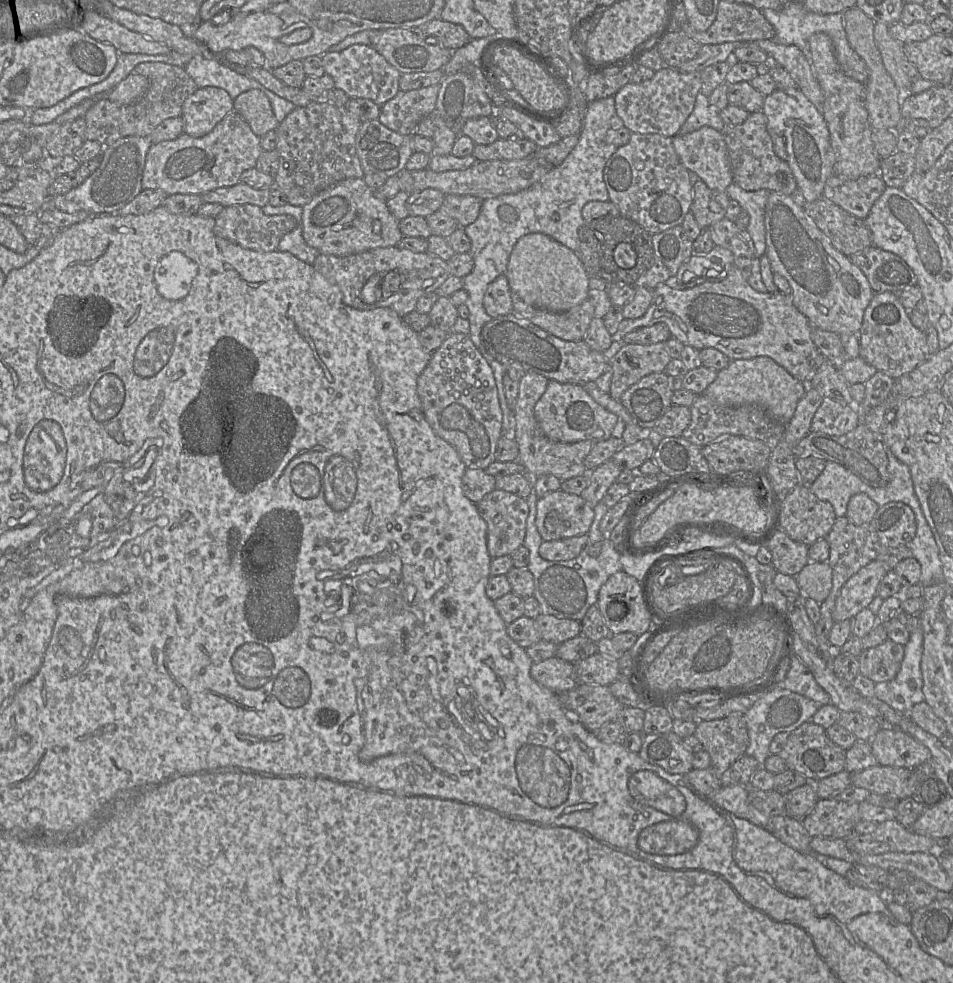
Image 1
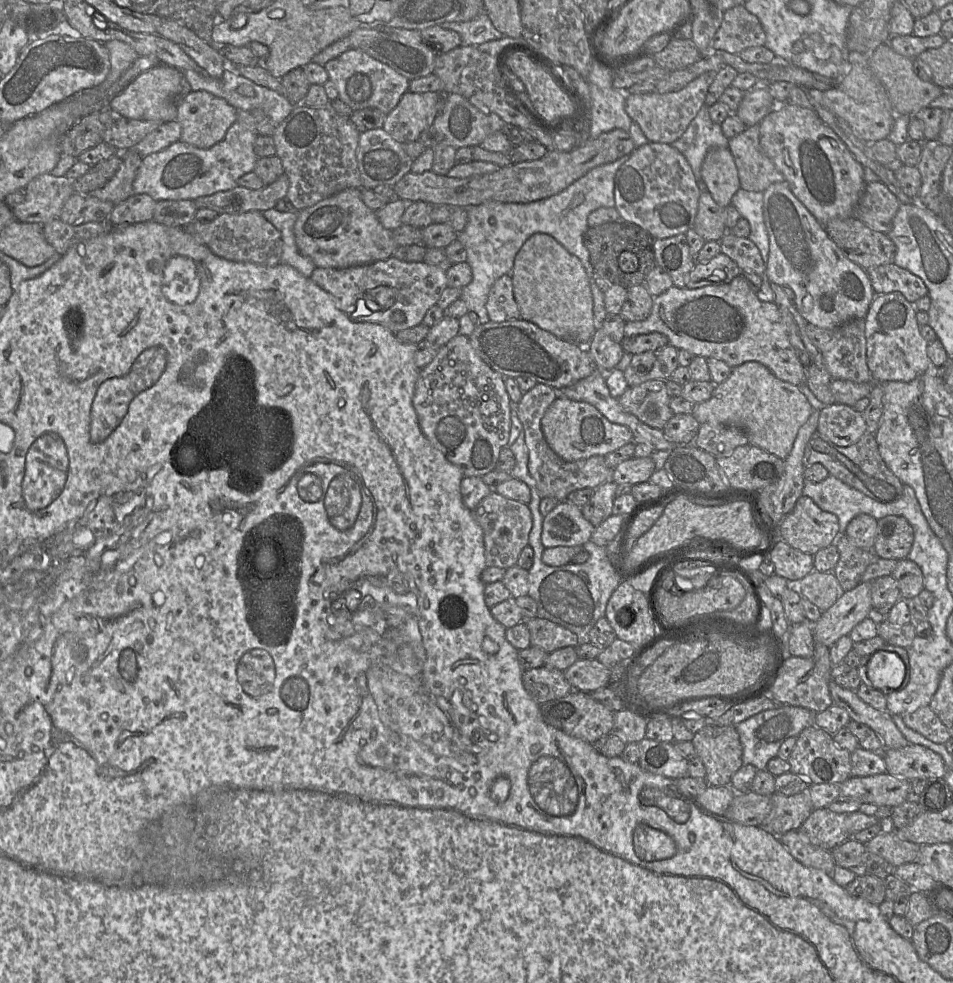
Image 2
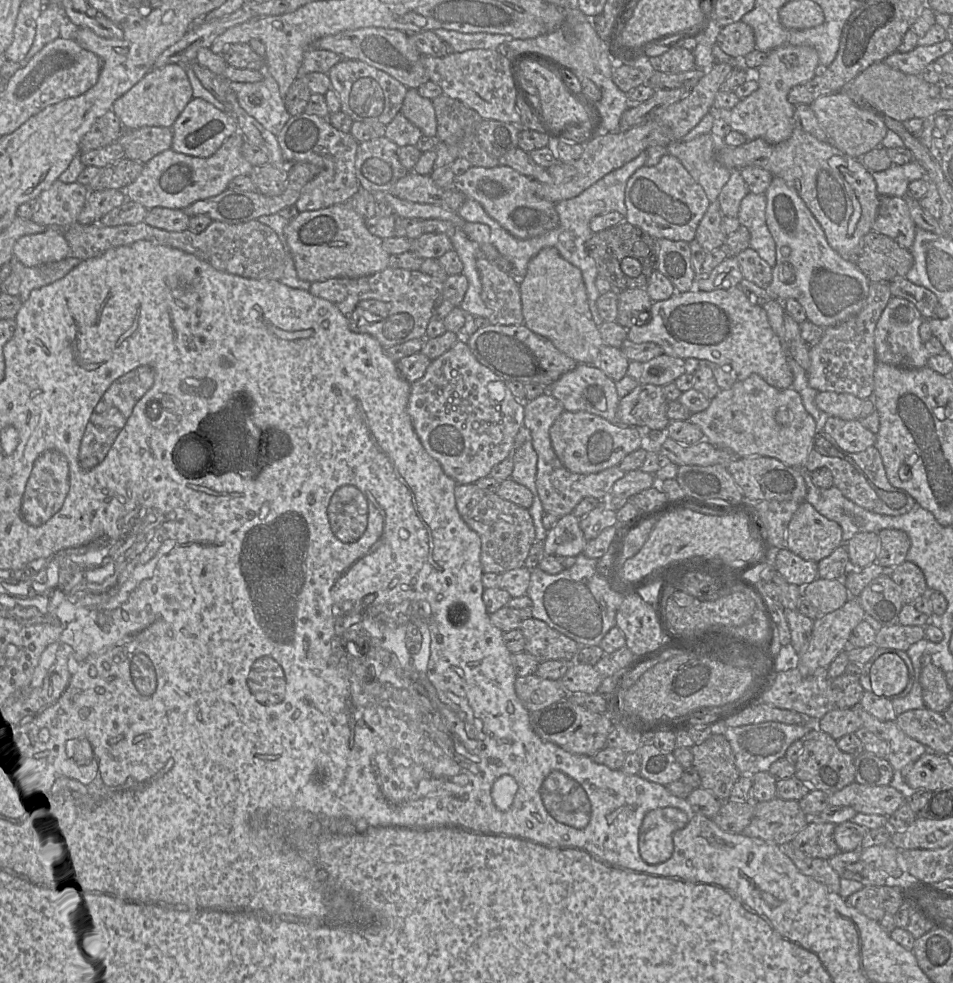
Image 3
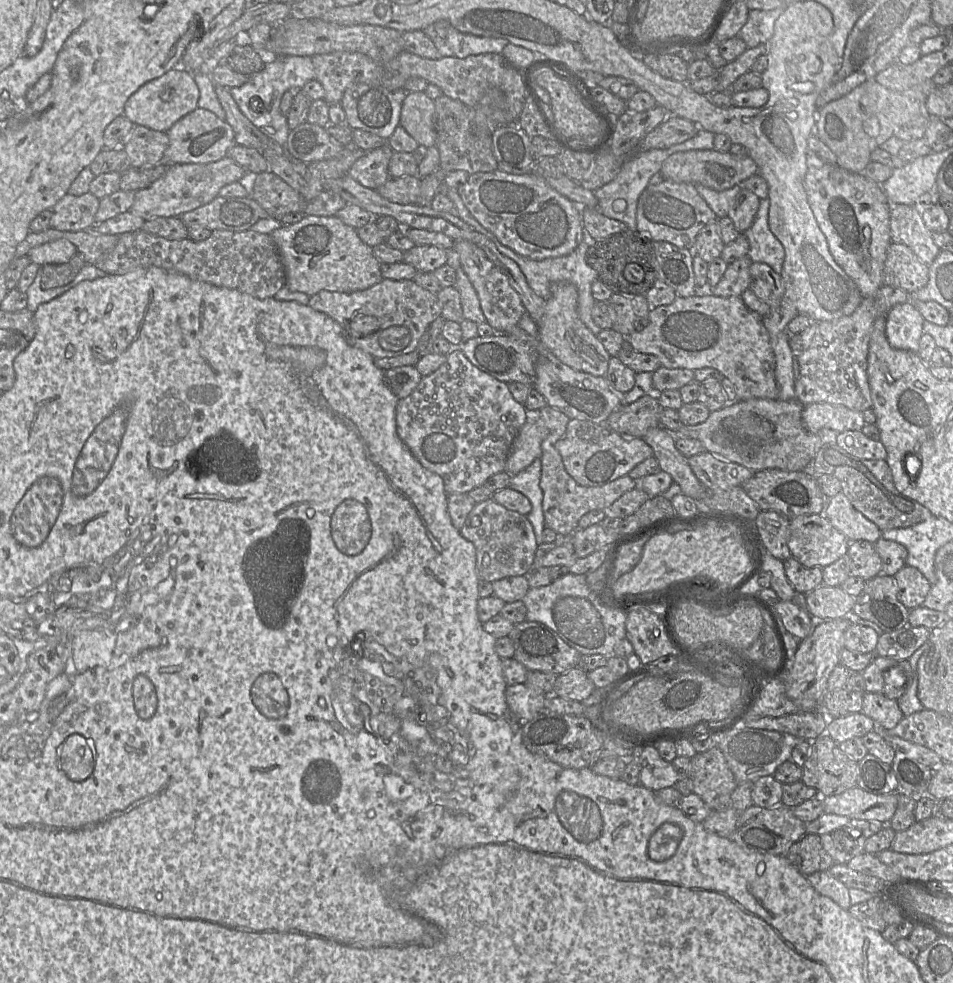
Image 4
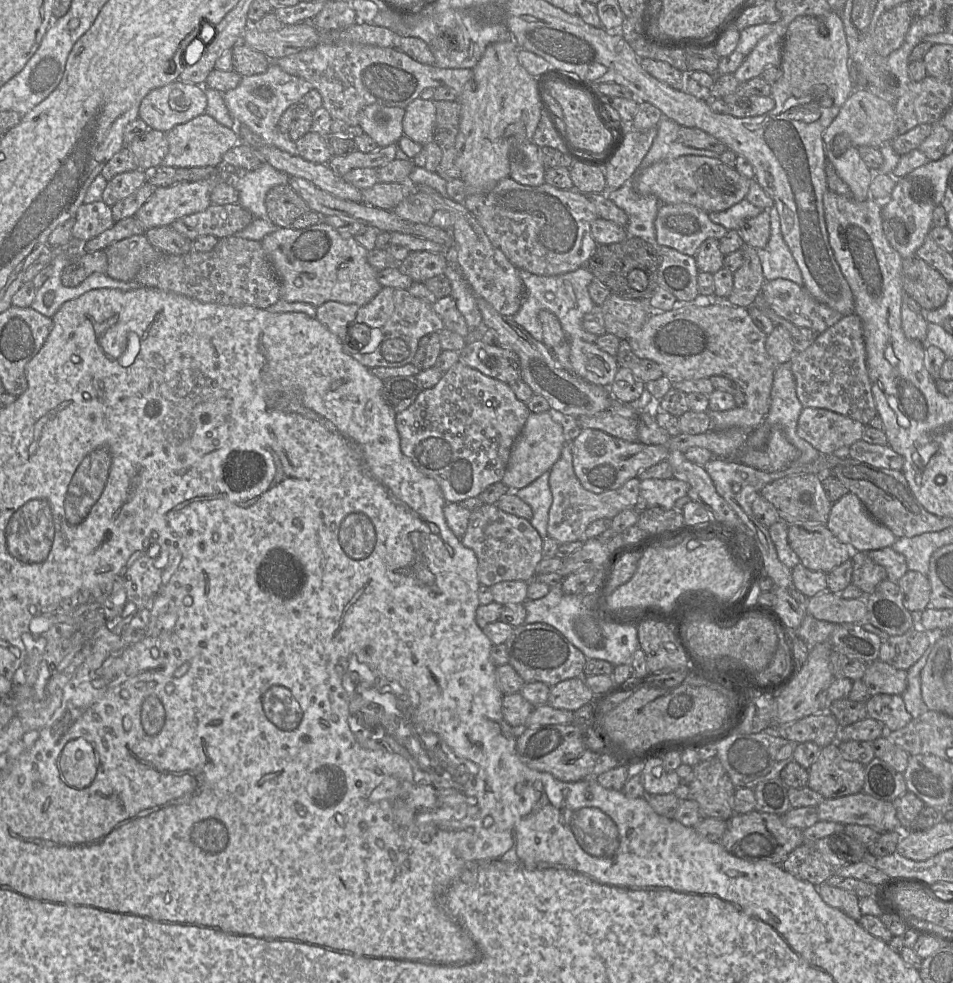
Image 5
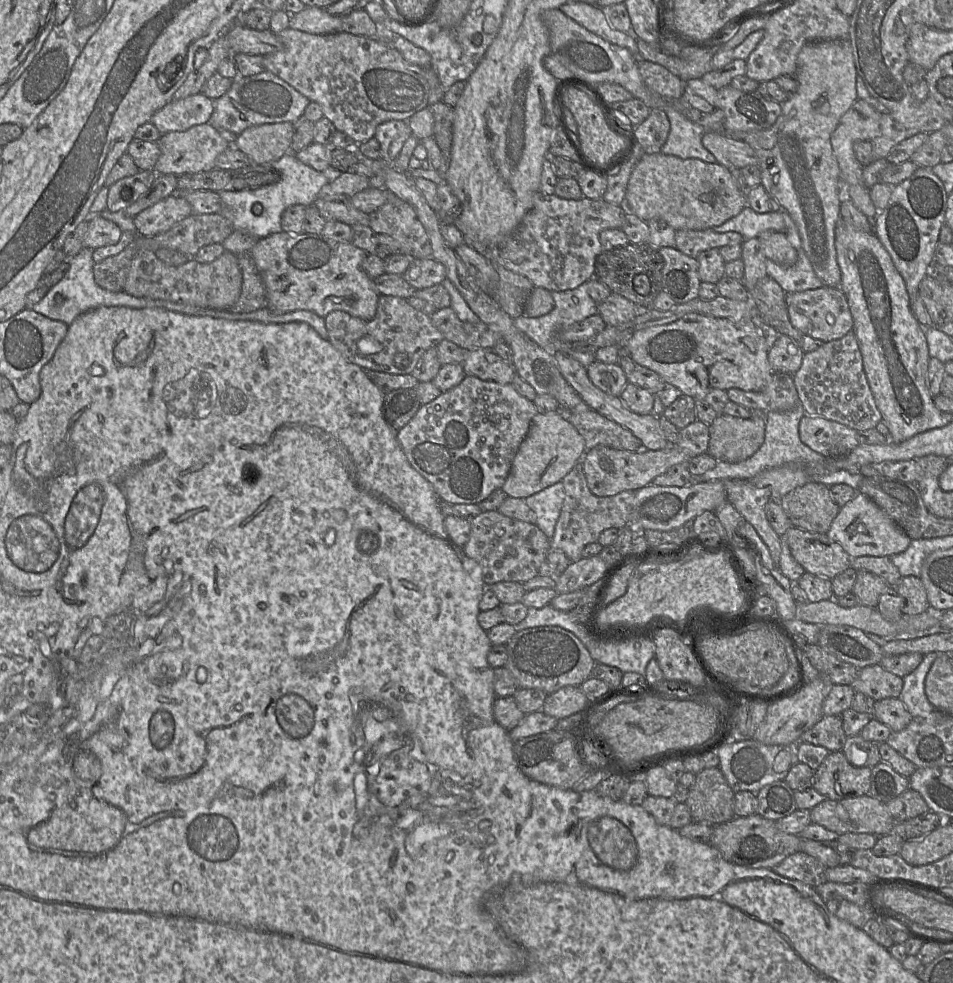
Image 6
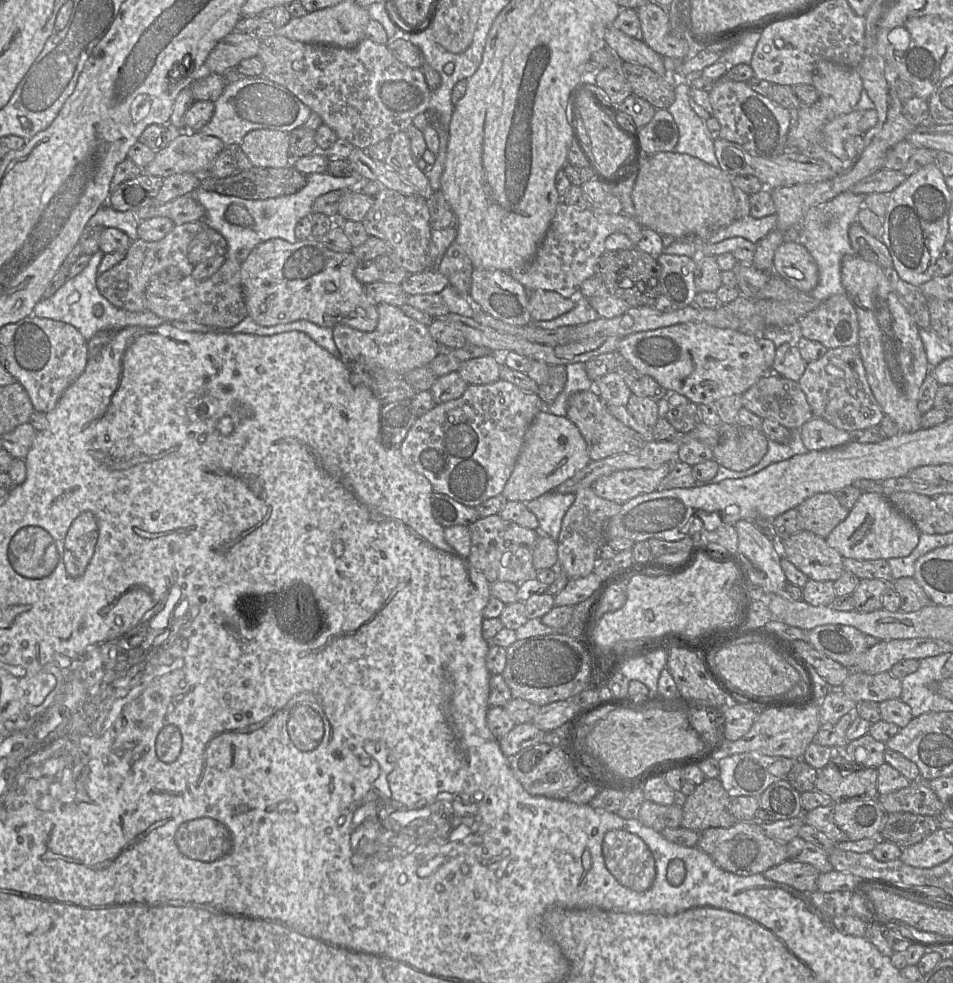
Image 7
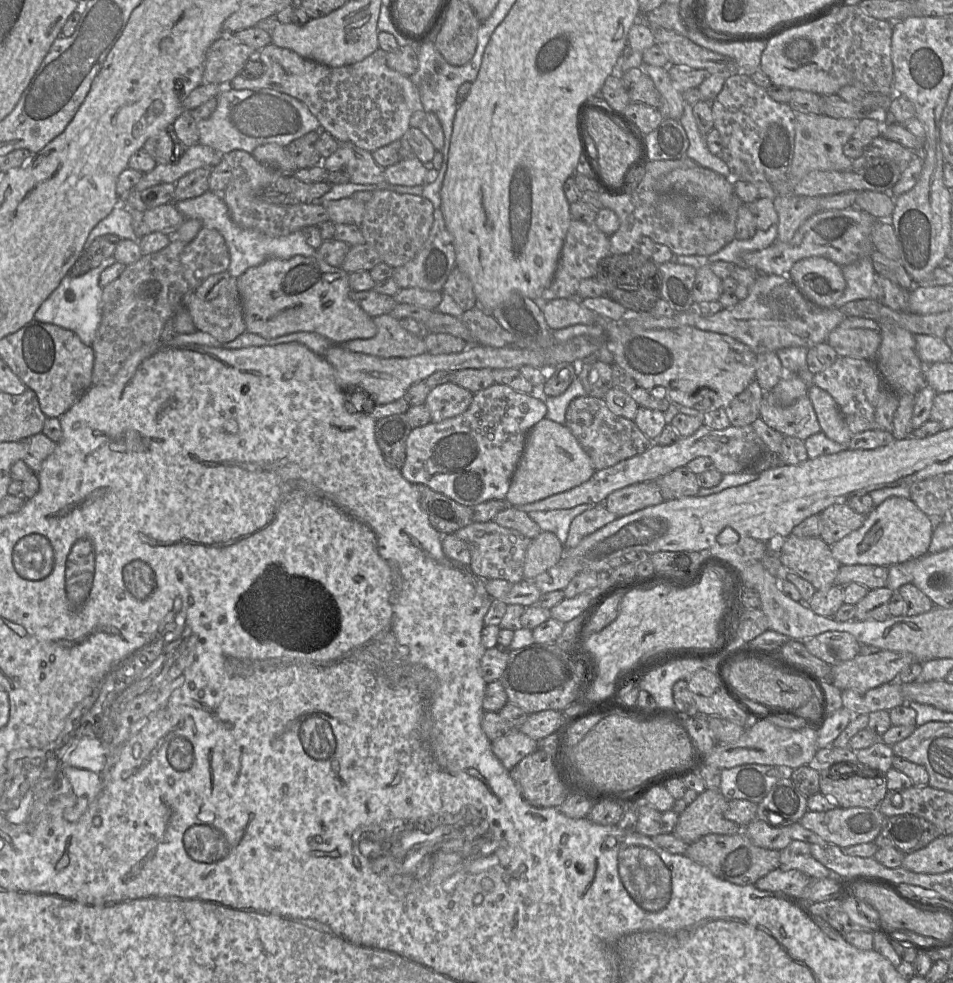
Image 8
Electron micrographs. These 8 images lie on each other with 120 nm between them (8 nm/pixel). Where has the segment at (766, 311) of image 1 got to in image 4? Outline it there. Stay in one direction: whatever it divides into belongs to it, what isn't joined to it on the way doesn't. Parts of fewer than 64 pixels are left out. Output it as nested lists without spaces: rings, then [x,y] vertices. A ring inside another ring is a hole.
[[[711,294],[676,296],[674,302],[652,307],[649,324],[639,332],[625,337],[641,353],[655,355],[662,366],[669,369],[715,368],[736,386],[738,401],[751,398],[779,399],[775,378],[775,354],[763,318],[751,313],[741,296],[720,297]]]

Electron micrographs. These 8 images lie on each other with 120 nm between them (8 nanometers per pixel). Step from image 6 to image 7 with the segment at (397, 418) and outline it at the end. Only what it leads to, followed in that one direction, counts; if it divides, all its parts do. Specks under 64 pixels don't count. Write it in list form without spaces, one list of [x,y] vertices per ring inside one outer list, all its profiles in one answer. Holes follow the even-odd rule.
[[[404,399],[382,406],[380,413],[380,436],[387,448],[400,449],[416,416],[411,399]]]

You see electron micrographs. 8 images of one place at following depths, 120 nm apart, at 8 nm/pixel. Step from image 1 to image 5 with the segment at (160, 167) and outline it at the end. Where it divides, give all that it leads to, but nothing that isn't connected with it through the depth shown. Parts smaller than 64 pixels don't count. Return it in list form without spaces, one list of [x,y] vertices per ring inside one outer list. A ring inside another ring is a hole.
[[[208,179],[157,187],[134,217],[146,230],[170,226],[175,220],[201,212],[211,205],[211,192],[219,182],[223,181]]]

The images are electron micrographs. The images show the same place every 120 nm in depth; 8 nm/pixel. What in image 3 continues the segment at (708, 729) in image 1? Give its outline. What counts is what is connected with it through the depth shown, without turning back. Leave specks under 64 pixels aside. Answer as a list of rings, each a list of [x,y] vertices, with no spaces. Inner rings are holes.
[[[712,733],[704,742],[694,744],[690,749],[693,766],[701,779],[701,787],[710,791],[720,801],[729,800],[740,772],[724,733]]]

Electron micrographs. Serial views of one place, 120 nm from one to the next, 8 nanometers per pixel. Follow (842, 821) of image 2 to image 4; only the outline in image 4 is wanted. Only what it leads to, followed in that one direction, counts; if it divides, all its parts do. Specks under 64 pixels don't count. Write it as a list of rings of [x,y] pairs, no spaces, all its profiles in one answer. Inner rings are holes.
[[[806,833],[790,847],[786,857],[805,877],[827,871],[834,864],[832,857],[823,848],[821,836],[817,834]]]

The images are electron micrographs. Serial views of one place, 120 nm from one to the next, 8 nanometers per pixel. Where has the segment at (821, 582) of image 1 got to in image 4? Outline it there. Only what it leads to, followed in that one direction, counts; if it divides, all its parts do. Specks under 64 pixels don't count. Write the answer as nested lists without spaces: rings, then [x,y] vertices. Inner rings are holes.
[[[821,584],[804,594],[811,614],[823,620],[849,617],[856,603],[856,598],[840,586]]]

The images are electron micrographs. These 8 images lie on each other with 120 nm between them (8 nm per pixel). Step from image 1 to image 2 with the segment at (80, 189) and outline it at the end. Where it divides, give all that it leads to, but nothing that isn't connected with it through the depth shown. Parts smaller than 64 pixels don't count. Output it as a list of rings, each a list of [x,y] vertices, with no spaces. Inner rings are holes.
[[[133,150],[121,151],[122,163],[115,175],[102,187],[89,193],[117,205],[133,195],[133,182],[143,157]]]

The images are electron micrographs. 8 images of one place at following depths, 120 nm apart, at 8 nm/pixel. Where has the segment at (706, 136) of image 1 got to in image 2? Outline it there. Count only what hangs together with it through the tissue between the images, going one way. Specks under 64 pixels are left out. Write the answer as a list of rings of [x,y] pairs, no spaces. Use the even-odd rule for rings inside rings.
[[[729,148],[708,151],[701,166],[705,188],[722,208],[731,204],[733,195],[740,189],[738,170]]]

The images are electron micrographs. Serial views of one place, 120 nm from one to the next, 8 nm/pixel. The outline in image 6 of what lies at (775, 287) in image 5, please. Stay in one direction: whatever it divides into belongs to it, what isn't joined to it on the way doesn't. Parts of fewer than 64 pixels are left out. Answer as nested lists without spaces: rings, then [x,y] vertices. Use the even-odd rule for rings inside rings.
[[[821,287],[785,295],[791,324],[802,334],[829,342],[845,336],[853,330],[853,318],[847,299],[839,287]]]

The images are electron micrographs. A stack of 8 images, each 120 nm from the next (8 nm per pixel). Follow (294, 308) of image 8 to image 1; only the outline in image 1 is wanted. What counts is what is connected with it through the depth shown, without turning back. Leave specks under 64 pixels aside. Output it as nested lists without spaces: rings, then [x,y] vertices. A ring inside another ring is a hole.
[[[363,178],[339,181],[316,194],[310,202],[302,207],[303,238],[320,254],[335,256],[348,256],[375,248],[396,246],[403,237],[399,228],[400,221],[390,213],[386,201],[378,198]]]

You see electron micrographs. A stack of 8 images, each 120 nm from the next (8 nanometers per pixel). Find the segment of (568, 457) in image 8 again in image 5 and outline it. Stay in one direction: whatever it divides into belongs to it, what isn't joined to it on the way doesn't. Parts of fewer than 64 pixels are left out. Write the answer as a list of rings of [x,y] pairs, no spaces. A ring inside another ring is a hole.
[[[549,412],[530,413],[526,423],[516,438],[501,482],[510,491],[524,488],[549,471],[559,459],[565,444],[562,426],[555,422]]]

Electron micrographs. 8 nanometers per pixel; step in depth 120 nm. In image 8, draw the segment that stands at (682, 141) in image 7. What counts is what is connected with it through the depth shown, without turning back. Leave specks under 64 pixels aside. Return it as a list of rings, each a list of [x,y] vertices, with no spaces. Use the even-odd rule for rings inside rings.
[[[684,101],[684,110],[680,124],[685,129],[689,140],[689,147],[686,157],[693,160],[702,167],[708,168],[721,174],[722,176],[733,180],[731,170],[720,156],[713,155],[706,144],[706,137],[698,129],[696,120],[693,115],[693,106]]]

